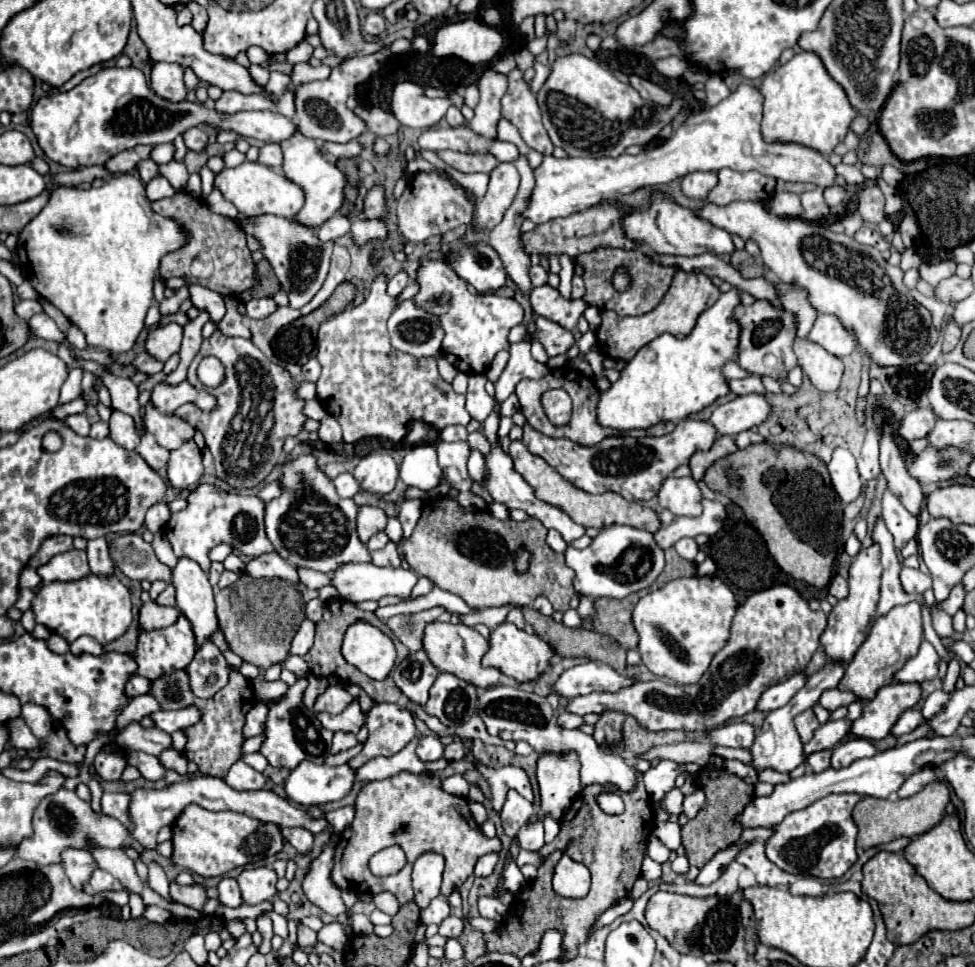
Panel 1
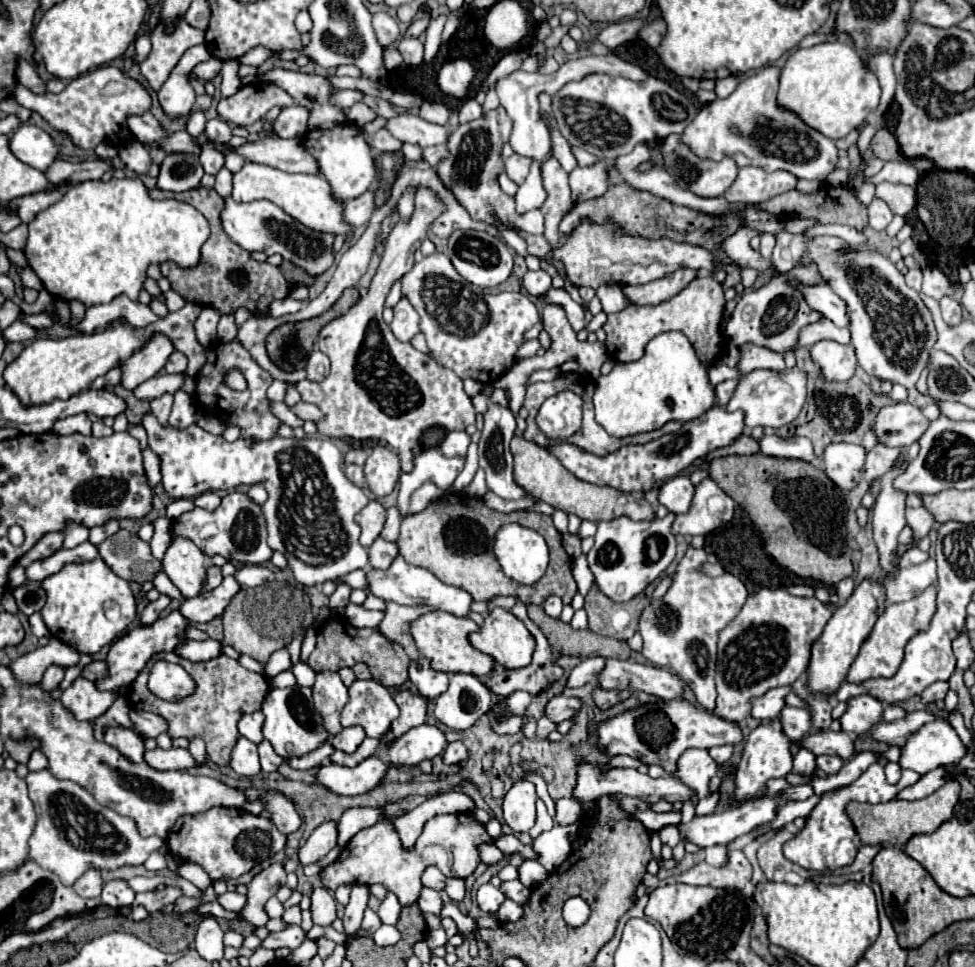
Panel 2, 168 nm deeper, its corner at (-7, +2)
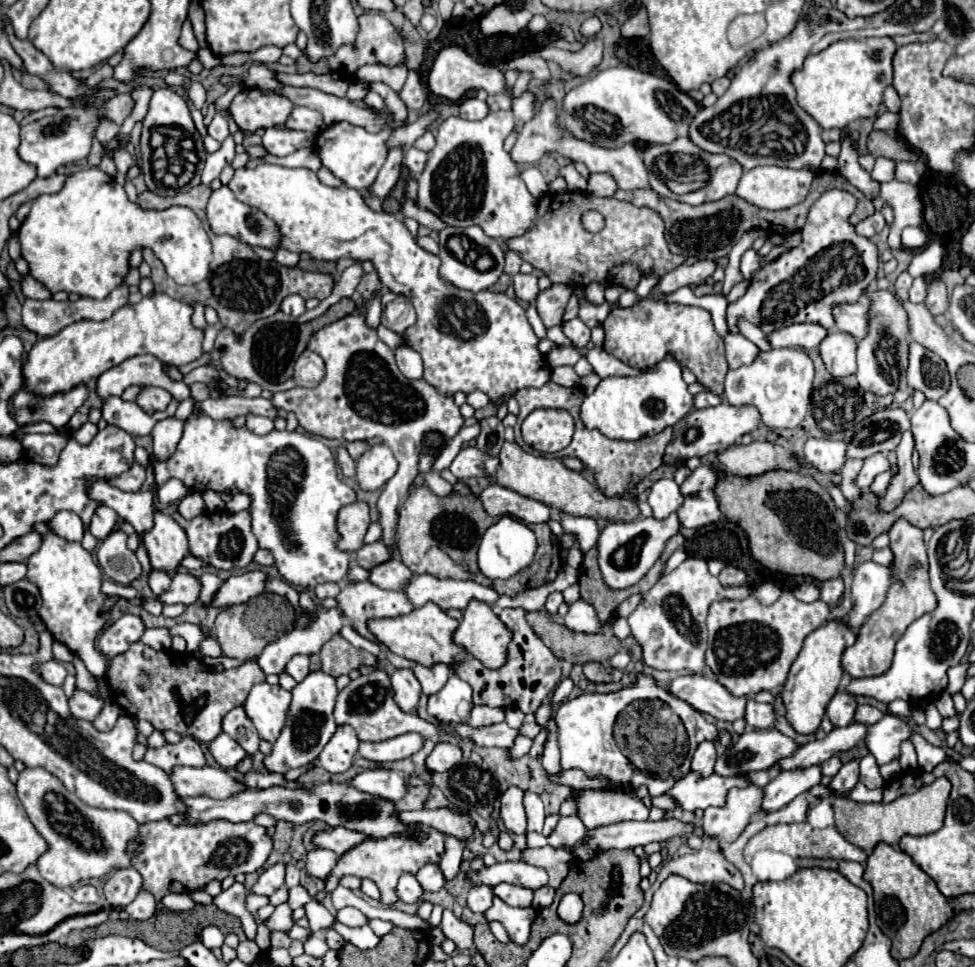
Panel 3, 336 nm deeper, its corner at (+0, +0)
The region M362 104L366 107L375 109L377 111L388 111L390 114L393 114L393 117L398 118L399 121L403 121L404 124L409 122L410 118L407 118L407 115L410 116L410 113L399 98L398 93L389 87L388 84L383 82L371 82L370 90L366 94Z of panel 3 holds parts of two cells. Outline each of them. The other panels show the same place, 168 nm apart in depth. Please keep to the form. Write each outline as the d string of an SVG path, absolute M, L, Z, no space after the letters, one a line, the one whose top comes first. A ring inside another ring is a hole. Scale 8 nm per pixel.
M378 81L371 82L370 89L385 99L385 110L393 114L393 117L398 118L399 121L403 121L404 124L409 122L410 118L407 118L407 115L410 116L410 113L407 107L401 98L399 98L398 93L394 92L388 84Z
M370 89L366 95L367 96L365 96L362 104L377 111L385 110L385 99L383 99L380 94L377 94L377 92L374 92L372 89Z

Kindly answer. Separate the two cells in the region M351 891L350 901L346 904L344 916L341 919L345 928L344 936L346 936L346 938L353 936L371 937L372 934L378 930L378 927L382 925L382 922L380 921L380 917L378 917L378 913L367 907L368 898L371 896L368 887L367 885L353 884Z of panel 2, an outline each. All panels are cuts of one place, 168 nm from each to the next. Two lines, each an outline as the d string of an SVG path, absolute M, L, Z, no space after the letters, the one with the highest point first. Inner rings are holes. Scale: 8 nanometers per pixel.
M353 884L351 891L350 901L346 904L344 916L341 919L346 938L353 937L356 935L356 931L360 929L364 912L367 909L368 898L371 896L367 885Z
M367 907L364 912L363 920L361 922L360 929L356 931L355 937L371 937L378 927L382 925L380 921L380 917L378 917L378 913L374 910L371 910Z

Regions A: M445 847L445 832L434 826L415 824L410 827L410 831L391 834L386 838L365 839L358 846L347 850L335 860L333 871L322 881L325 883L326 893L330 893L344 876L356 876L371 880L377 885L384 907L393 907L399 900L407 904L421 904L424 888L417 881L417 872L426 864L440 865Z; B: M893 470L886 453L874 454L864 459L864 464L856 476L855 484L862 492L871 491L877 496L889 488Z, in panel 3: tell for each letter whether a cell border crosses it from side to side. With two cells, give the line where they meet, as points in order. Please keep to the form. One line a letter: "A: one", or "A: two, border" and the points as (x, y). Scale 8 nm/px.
A: two, border (415, 875), (406, 873), (398, 880), (396, 892), (400, 899)
B: two, border (891, 469), (879, 473), (868, 486), (869, 489)

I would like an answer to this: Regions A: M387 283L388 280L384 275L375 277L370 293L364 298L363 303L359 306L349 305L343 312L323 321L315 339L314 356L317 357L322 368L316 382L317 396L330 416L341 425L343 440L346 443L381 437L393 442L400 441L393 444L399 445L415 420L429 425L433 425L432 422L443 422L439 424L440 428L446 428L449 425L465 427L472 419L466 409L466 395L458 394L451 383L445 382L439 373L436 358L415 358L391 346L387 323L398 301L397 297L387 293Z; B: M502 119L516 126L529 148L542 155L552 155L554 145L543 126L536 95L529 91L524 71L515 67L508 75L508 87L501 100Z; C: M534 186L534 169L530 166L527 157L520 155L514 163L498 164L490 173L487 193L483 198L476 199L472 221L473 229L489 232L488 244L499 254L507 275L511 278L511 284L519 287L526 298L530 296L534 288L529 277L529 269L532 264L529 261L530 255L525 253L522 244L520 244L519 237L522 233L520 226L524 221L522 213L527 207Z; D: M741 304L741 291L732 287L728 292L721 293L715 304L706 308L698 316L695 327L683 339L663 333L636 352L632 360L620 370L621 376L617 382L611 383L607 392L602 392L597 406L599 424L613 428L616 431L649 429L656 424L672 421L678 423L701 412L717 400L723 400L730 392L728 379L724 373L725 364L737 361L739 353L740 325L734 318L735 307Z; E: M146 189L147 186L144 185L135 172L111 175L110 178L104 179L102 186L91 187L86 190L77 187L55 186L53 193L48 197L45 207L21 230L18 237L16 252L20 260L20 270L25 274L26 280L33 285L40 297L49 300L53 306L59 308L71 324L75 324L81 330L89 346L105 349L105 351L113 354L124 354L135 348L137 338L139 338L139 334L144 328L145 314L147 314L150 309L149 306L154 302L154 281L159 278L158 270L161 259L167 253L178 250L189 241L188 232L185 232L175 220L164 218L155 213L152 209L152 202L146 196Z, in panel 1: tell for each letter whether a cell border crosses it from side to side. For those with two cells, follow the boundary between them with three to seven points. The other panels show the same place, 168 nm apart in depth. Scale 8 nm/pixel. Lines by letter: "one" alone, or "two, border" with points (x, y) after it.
A: one
B: one
C: two, border (514, 163), (519, 175), (518, 189), (503, 212), (502, 218), (489, 232)
D: one
E: one

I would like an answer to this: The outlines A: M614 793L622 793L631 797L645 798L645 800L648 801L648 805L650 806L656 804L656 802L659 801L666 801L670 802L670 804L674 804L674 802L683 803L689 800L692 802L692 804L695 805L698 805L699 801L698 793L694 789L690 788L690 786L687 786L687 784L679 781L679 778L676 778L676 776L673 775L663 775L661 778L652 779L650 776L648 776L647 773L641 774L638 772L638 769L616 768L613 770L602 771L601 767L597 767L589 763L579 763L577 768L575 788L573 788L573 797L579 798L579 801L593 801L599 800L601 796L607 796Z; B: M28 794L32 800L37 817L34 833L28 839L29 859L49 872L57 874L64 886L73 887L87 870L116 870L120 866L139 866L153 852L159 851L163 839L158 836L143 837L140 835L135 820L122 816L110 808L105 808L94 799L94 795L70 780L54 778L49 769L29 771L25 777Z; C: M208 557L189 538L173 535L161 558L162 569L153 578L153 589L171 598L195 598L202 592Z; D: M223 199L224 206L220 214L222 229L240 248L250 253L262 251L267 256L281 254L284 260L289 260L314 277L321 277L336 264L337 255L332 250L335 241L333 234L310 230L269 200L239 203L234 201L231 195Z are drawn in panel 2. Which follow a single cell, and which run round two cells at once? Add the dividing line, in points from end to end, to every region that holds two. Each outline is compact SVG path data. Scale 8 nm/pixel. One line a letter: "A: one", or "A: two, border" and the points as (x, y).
A: one
B: one
C: two, border (161, 571), (167, 575), (171, 583), (180, 592), (181, 597)
D: one

